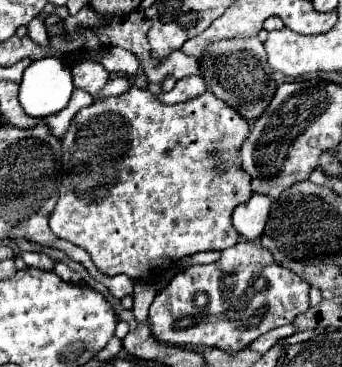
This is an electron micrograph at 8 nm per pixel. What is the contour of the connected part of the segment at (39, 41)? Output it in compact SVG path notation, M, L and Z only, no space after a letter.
M34 17L32 23L28 25L28 37L32 41L36 41L36 45L40 45L42 49L48 49L50 47L48 35L46 35L46 29L44 29L44 21L40 17Z

